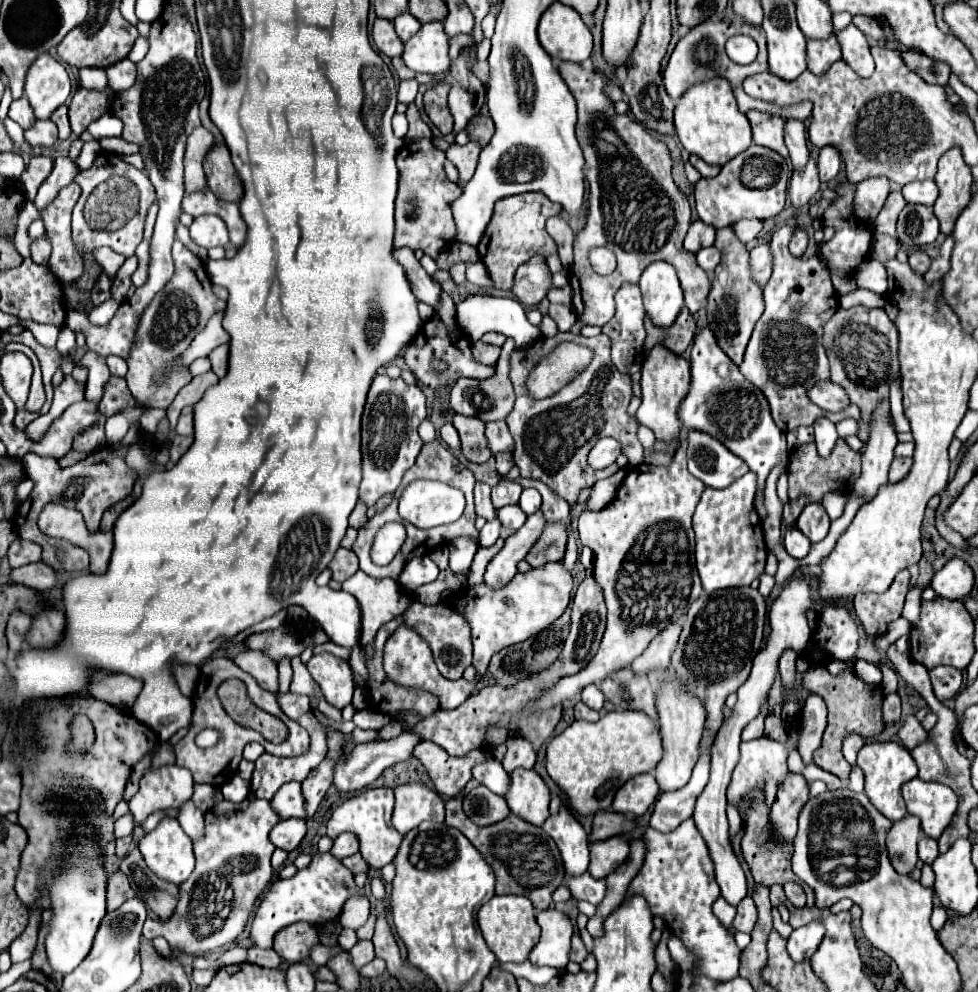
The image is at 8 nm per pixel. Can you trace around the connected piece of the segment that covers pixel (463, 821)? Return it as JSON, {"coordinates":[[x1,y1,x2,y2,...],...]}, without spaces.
{"coordinates":[[450,798,446,802,446,824,458,828,472,846,482,854,486,864,496,874,496,894,522,894,528,896,536,910,546,910,552,902,552,892,564,882,560,852,546,832,514,814,490,826,476,826,462,812,462,800]]}

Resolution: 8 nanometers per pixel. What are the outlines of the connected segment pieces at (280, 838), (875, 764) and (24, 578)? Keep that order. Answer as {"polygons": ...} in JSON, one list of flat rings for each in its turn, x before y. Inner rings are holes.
{"polygons":[[[288,818,276,824,276,828,270,832,270,842,276,848,292,852,298,848,304,834,306,834,306,822,300,818]],[[866,742,858,752,858,766,862,768,862,772,866,776,864,792,870,798,870,802,892,822,904,818,908,812,906,812,906,804,902,800,900,788,902,788,902,784,906,784,908,780,918,776,918,768,916,768,916,762,910,756,910,752,898,742]],[[36,562,36,564,28,564,12,570,12,580,16,584,30,584,30,588,38,588,42,592,56,586,58,574,48,564]]]}

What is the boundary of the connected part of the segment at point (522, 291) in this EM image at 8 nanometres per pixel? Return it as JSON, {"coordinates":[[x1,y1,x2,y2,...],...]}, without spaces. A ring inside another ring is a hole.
{"coordinates":[[532,256,516,270,512,292,526,306,536,306,552,290,552,272,544,256]]}

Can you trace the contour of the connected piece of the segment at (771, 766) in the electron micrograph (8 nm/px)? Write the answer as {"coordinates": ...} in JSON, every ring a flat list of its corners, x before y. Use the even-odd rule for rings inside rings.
{"coordinates":[[756,738,740,744,740,762,732,772,732,782,728,786,728,800,740,804,748,794,760,796,764,792,766,778,774,778,776,784,788,772,786,766,788,744,780,744,768,738]]}

